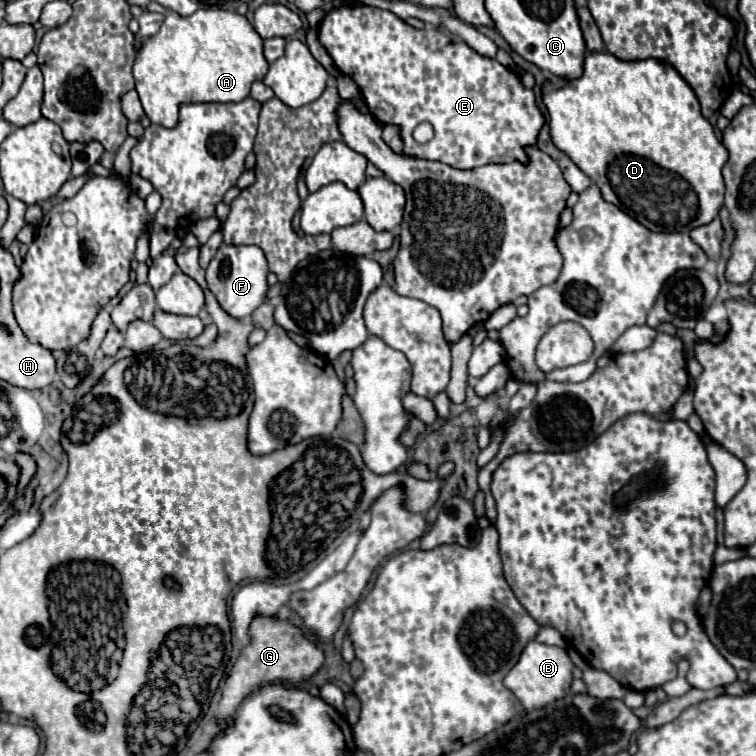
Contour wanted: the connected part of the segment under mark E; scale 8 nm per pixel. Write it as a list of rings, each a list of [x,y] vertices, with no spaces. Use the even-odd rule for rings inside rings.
[[[343,5],[331,9],[319,25],[319,43],[327,49],[337,69],[359,85],[371,115],[381,125],[399,127],[405,155],[441,161],[457,169],[473,169],[487,163],[529,163],[525,149],[537,145],[545,115],[537,107],[533,89],[527,89],[521,79],[497,59],[475,53],[467,43],[455,41],[447,31],[415,29],[395,13],[369,5]],[[423,121],[431,123],[435,129],[435,137],[425,145],[413,139],[413,129]]]

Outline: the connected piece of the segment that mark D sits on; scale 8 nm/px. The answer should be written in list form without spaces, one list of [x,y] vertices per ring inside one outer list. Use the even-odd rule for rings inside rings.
[[[589,53],[579,79],[563,81],[553,77],[545,83],[543,103],[549,111],[555,147],[567,153],[593,179],[605,201],[617,203],[621,211],[623,203],[631,203],[631,217],[643,227],[649,227],[649,231],[689,233],[693,227],[707,225],[719,217],[725,201],[723,167],[729,153],[715,137],[711,123],[701,115],[693,89],[669,63],[657,59],[621,61],[611,53]]]

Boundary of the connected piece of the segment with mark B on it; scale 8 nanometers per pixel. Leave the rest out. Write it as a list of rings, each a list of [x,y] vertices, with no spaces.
[[[531,641],[503,683],[521,701],[525,711],[533,711],[537,707],[545,707],[545,703],[553,703],[553,699],[563,699],[569,693],[573,681],[571,671],[573,671],[573,663],[565,649]]]

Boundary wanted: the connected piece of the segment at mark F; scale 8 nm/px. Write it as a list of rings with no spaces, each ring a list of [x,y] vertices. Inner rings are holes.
[[[221,245],[205,273],[207,273],[207,285],[215,293],[221,309],[235,319],[249,317],[265,301],[269,289],[267,285],[269,269],[263,251],[255,245],[243,245],[243,247]]]

